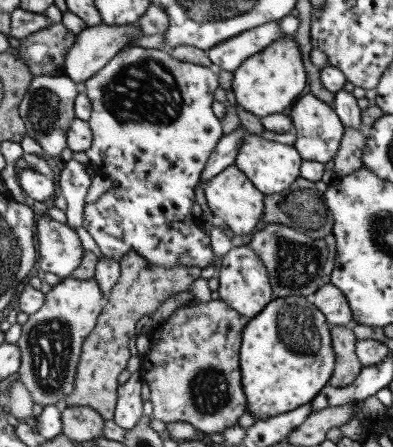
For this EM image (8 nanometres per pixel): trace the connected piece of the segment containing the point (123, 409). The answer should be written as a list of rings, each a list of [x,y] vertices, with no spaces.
[[[140,371],[132,372],[129,378],[118,385],[116,389],[115,407],[111,422],[128,431],[136,426],[138,418],[142,416],[142,398],[140,397],[140,386],[143,379]]]

